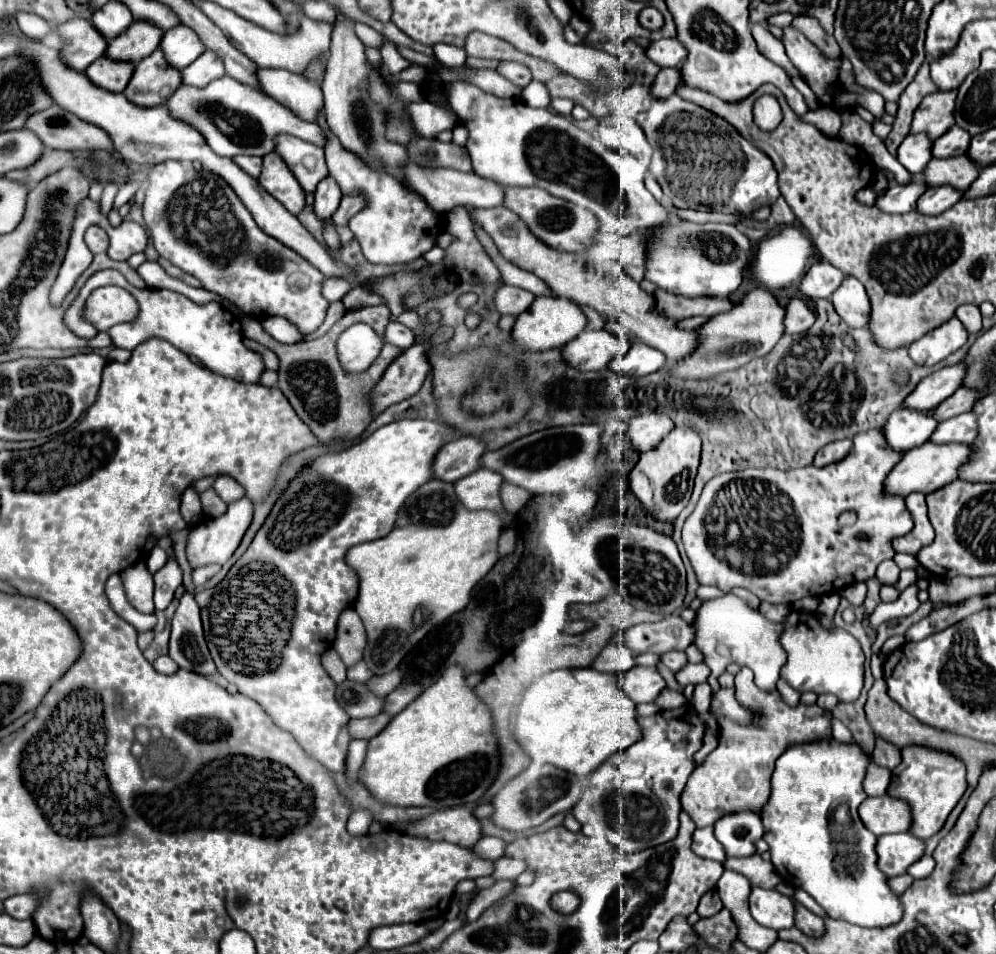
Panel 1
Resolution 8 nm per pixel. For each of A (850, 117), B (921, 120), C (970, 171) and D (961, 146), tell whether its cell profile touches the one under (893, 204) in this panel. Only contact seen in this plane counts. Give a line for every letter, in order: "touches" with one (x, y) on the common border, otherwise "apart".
A: touches (904, 183)
B: apart
C: touches (925, 179)
D: apart

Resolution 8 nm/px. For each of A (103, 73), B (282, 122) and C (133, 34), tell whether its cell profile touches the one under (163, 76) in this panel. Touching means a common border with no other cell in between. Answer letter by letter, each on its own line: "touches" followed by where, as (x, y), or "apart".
A: touches (131, 78)
B: touches (171, 94)
C: touches (149, 54)

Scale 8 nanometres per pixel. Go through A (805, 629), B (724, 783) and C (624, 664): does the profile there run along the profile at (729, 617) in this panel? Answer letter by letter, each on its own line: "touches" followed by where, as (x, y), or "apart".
A: touches (783, 649)
B: touches (755, 682)
C: apart

